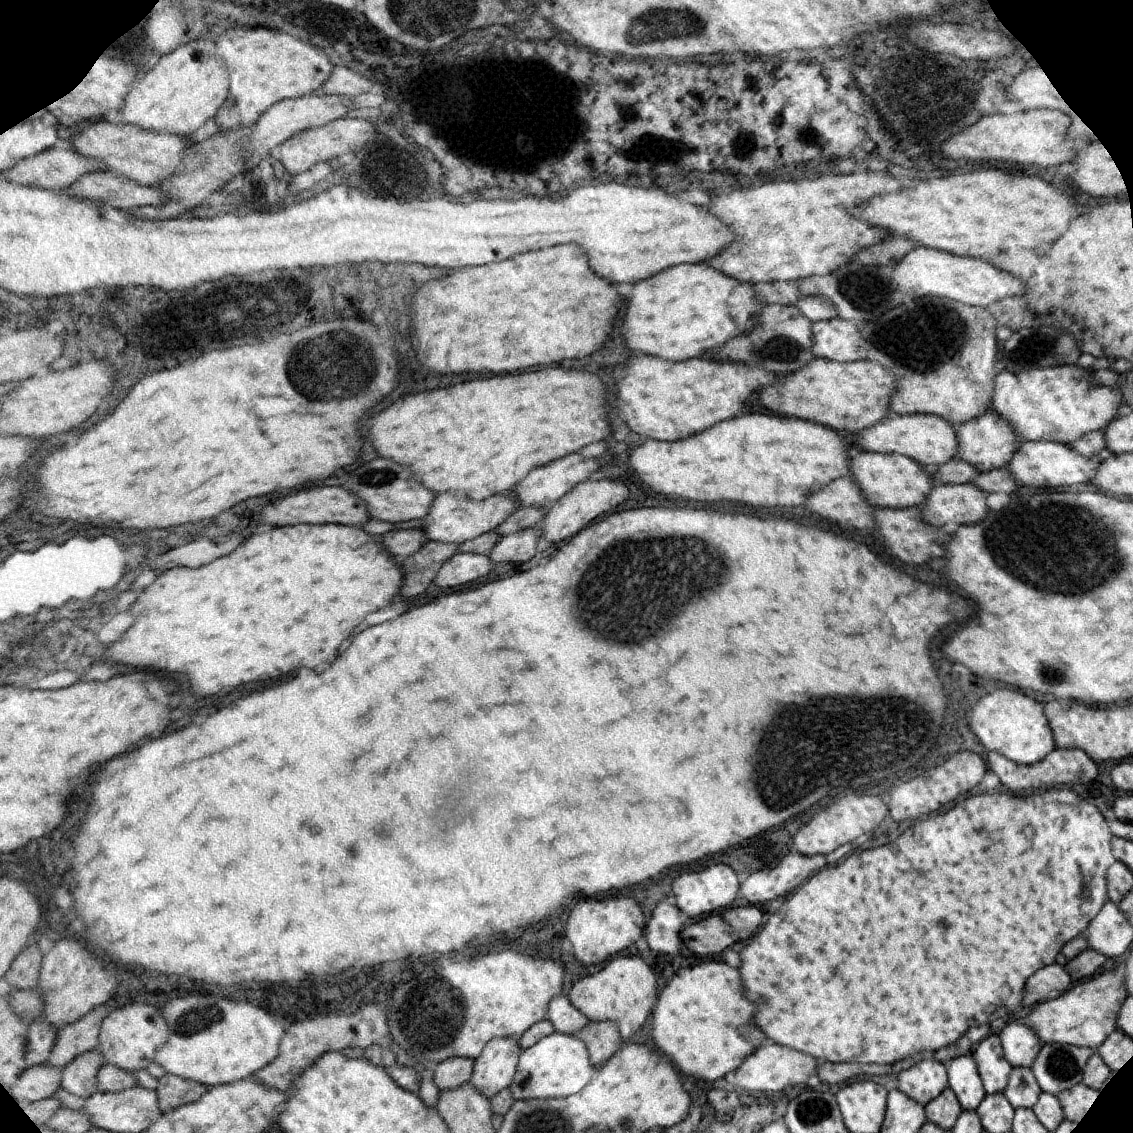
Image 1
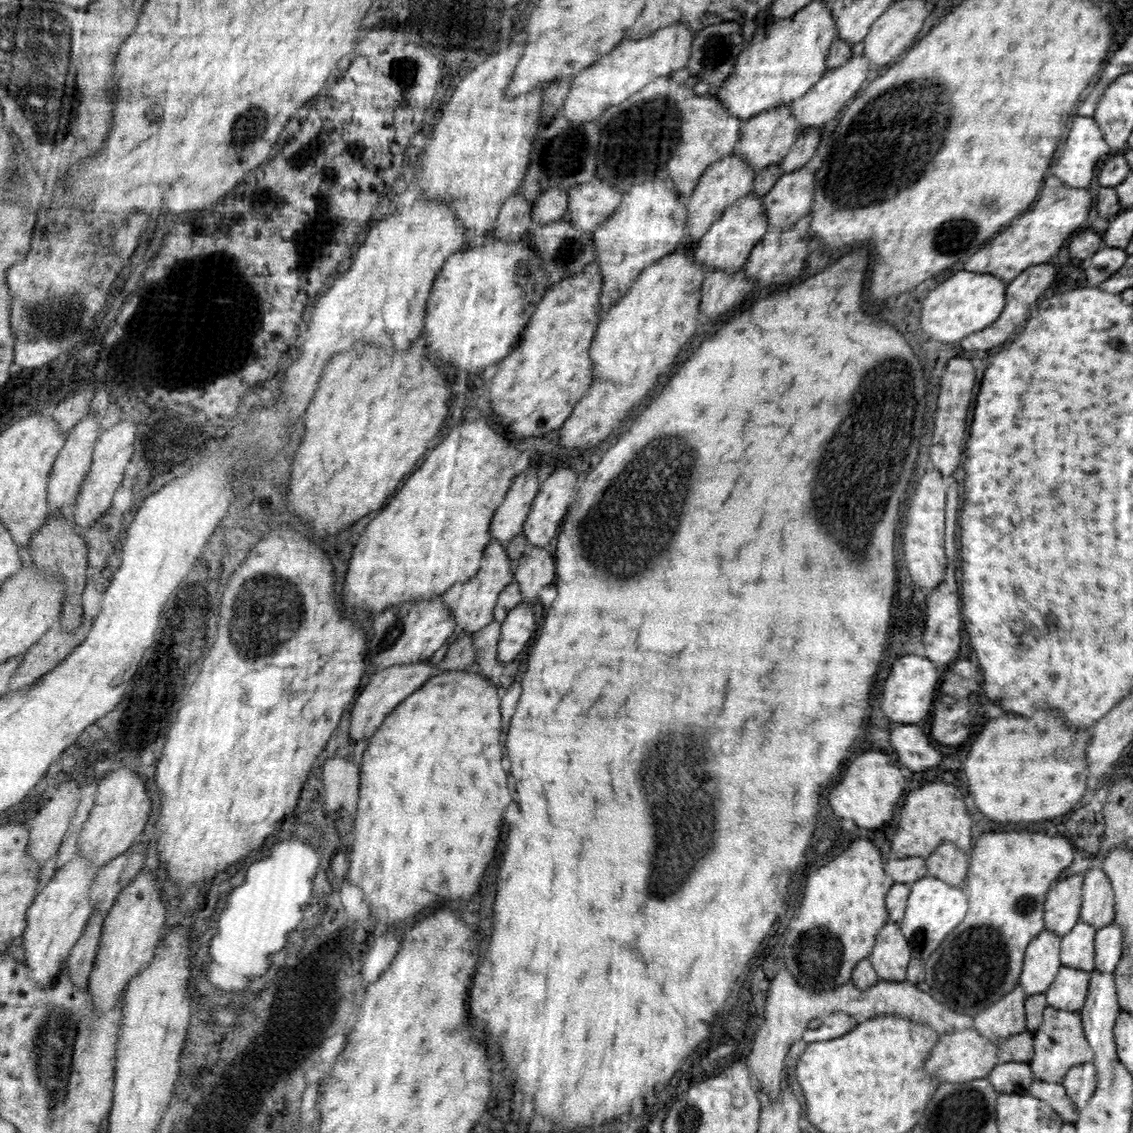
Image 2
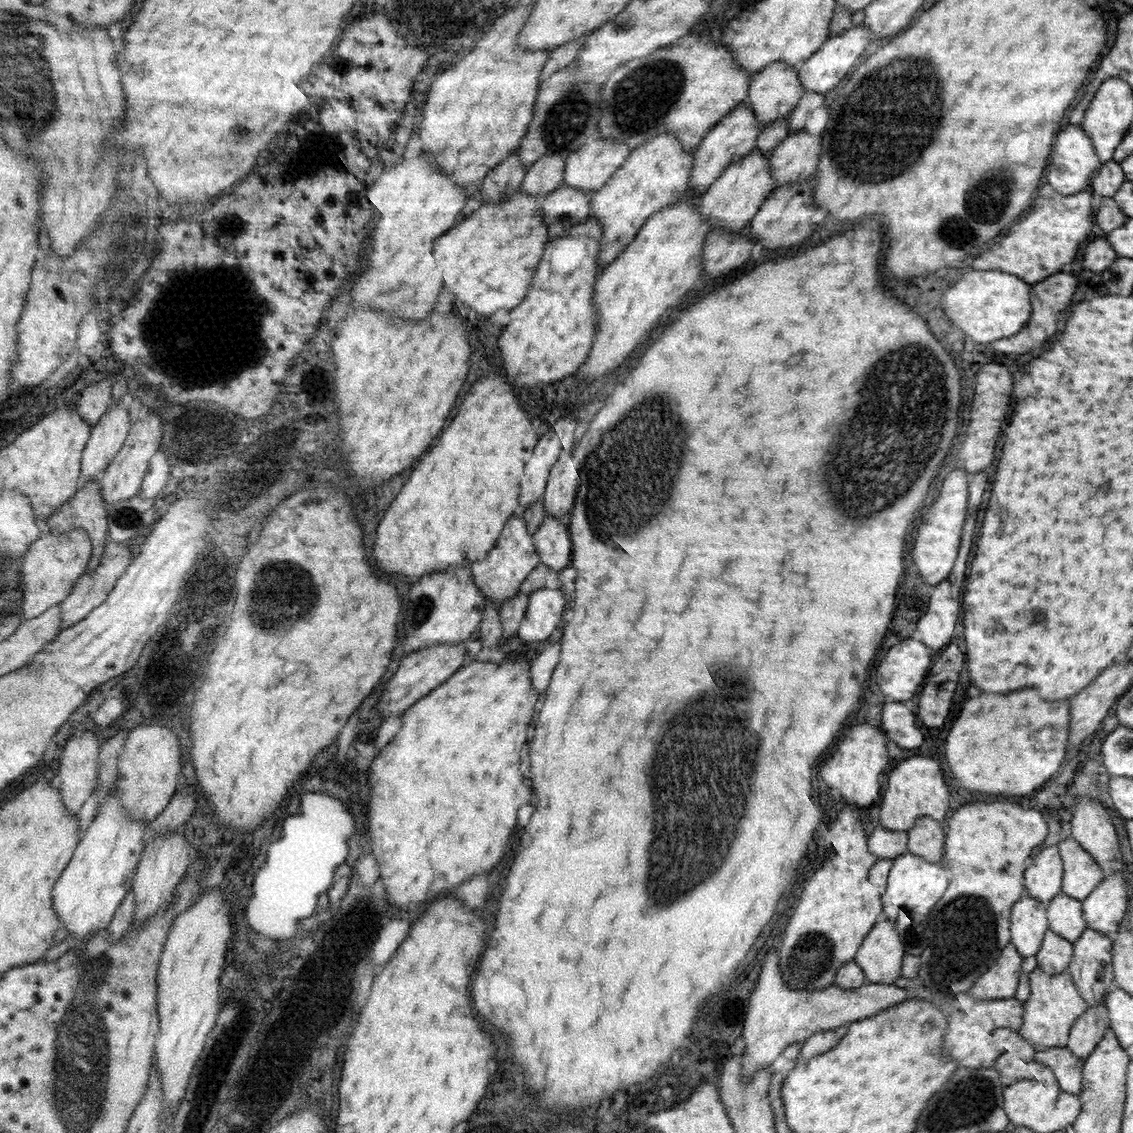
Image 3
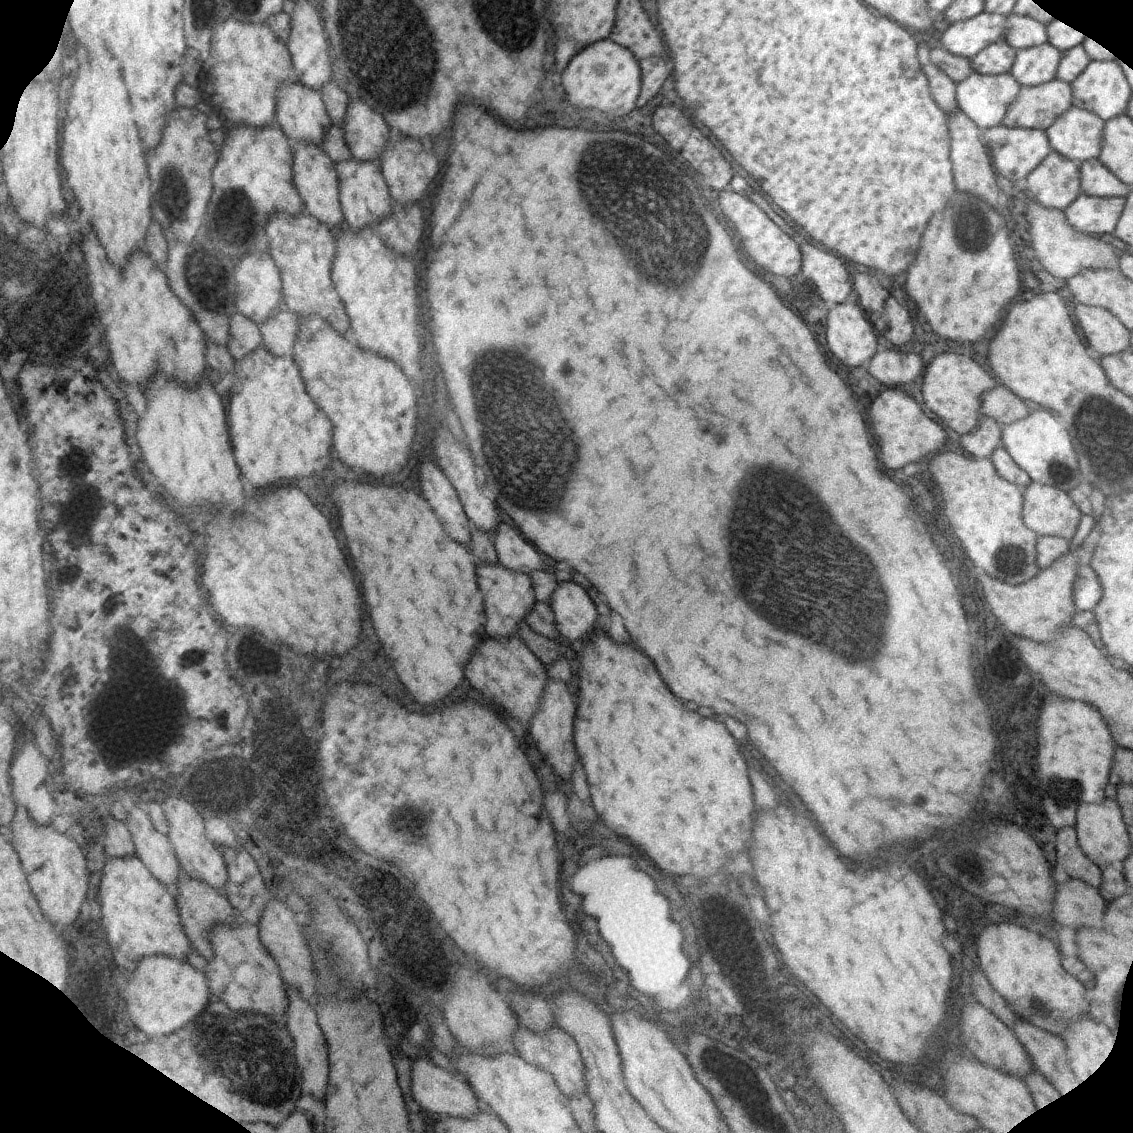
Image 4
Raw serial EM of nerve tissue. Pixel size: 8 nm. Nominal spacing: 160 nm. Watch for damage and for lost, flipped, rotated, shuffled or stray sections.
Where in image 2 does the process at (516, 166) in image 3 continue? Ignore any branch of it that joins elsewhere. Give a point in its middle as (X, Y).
(514, 217)

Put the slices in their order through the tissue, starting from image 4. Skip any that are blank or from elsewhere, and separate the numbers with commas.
4, 3, 2, 1

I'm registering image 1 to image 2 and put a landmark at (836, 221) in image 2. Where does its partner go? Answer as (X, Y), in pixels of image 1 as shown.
(995, 559)

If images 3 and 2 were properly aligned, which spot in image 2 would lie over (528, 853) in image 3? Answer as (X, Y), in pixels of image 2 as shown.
(525, 840)

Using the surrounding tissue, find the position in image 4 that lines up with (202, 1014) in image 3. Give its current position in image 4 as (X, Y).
(724, 1126)

